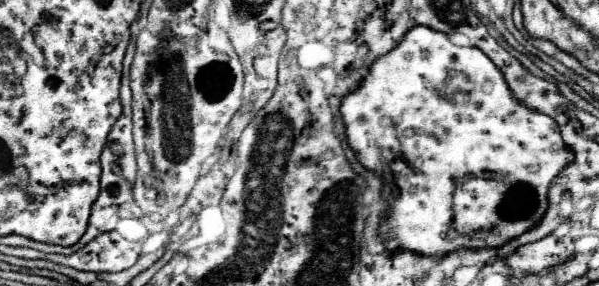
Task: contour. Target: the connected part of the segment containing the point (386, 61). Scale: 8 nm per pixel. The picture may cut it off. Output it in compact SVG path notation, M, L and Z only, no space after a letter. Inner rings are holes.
M414 26L404 34L404 38L392 48L388 54L376 58L372 66L368 68L368 74L362 78L360 86L356 90L348 92L340 104L340 114L342 122L346 128L346 138L348 146L356 154L358 162L366 168L372 170L376 176L384 180L384 196L388 200L388 212L380 218L378 226L378 238L384 244L384 250L390 256L396 256L398 252L412 252L418 256L432 256L432 258L444 258L456 250L482 250L482 248L502 248L510 240L518 238L520 234L532 230L548 210L548 190L554 182L554 178L576 160L574 150L564 144L560 128L554 118L548 114L540 114L538 110L528 110L528 106L520 104L514 94L510 94L508 84L504 82L504 74L500 74L500 68L476 46L456 46L450 42L448 34L440 30L432 30L428 26ZM414 126L424 126L426 130L434 130L438 138L422 138L414 136L408 138L404 136L406 128Z

